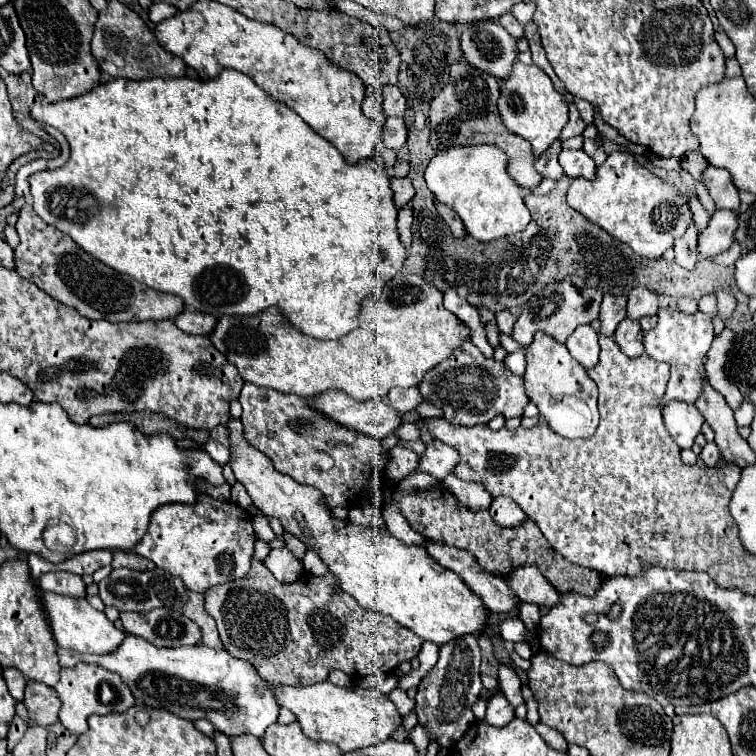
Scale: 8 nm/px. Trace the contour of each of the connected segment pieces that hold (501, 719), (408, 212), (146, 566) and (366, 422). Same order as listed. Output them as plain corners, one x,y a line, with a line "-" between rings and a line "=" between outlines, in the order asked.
497,692
489,704
487,704
487,714
485,714
485,722
491,724
491,726
497,726
497,728
503,728
507,726
513,718
515,718
515,708
507,702
505,694
503,692
=
409,202
409,204
405,204
399,210
399,220
397,220
397,228
399,228
399,234
401,234
401,242
405,244
407,250
411,246
411,224
413,224
413,206
=
113,552
113,562
111,562
113,568
131,568
131,570
151,570
155,568
155,564
147,558
141,558
139,554
135,552
=
329,390
311,400
311,406
335,422
367,434
375,440
383,440
401,426
401,412
395,412
383,398
353,400
345,392

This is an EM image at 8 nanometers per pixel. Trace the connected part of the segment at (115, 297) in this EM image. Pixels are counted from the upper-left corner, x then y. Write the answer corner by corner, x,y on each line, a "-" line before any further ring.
25,204
19,210
19,218
15,224
15,230
19,234
19,246
15,248
17,258
17,274
31,280
37,288
41,288
45,294
55,298
57,302
71,306
79,310
85,318
91,320
107,320
107,322
141,322
141,320
175,320
185,310
185,304
175,294
165,294
159,290
151,290
149,286
137,282
135,278
115,272
113,268
105,266
101,260
87,254
83,248
79,248
71,236
65,232
59,232
55,226
45,224
39,216
35,216
35,210
31,204

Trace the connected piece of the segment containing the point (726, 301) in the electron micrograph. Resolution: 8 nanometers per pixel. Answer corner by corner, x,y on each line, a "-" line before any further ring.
717,290
715,296
717,296
717,314
721,320
727,320
735,310
737,300
729,290

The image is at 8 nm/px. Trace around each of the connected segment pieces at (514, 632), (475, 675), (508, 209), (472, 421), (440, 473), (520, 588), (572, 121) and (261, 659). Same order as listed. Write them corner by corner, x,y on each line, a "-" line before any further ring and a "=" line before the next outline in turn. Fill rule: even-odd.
509,618
501,622
501,636
503,640
511,640
511,642
527,642
525,638
527,630
523,626
523,622
519,618
=
461,636
453,642
447,642
441,646
439,662
435,668
419,682
417,690
417,720
419,726
423,726
431,740
439,744
441,750
449,752
453,744
467,732
467,728
475,722
475,716
471,712
471,706
477,702
481,692
481,674
479,674
479,662
481,652
477,644
477,636
=
459,146
437,152
425,168
425,182
435,198
461,216
467,234
491,242
527,228
531,214
523,202
523,190
507,174
507,156
497,146
=
465,340
463,346
451,354
451,358
431,368
419,384
419,390
427,402
439,406
445,412
449,422
461,426
487,424
495,416
519,418
529,404
523,388
523,376
509,372
503,362
485,358
475,348
475,344
471,344
471,340
=
431,440
425,456
419,460
419,470
443,480
455,470
455,464
459,464
459,452
455,452
449,444
441,444
441,440
=
535,566
517,568
509,576
505,576
505,582
511,584
521,600
537,606
551,608
561,600
561,594
543,578
543,574
=
574,103
568,105
569,107
569,122
565,125
561,131
561,141
567,140
571,137
581,135
584,131
586,124
580,118
580,114
=
253,558
251,570
247,576
227,582
223,586
209,588
205,592
205,610
215,618
219,638
225,650
241,660
251,662
263,680
269,686
311,686
315,682
327,680
331,670
341,670
351,678
365,678
369,674
383,674
387,672
387,644
385,644
385,626
389,628
403,628
389,616
381,612
371,612
357,604
353,596
347,596
339,588
339,580
325,572
323,576
303,574
293,584
277,582
269,568

